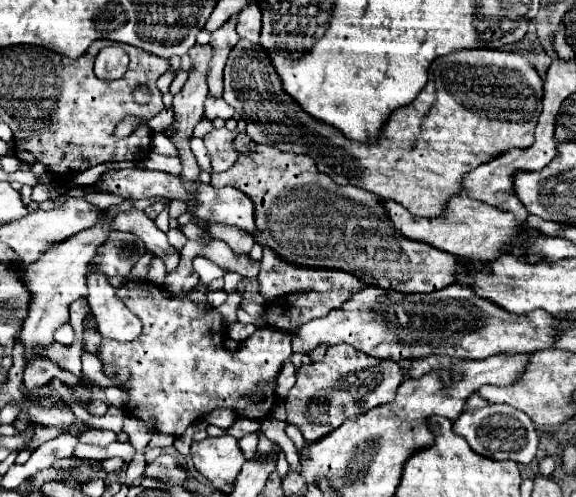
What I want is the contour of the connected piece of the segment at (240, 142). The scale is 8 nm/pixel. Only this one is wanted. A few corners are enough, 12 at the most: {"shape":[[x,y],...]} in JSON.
{"shape":[[246,132],[238,134],[233,146],[238,152],[254,151],[257,143]]}

